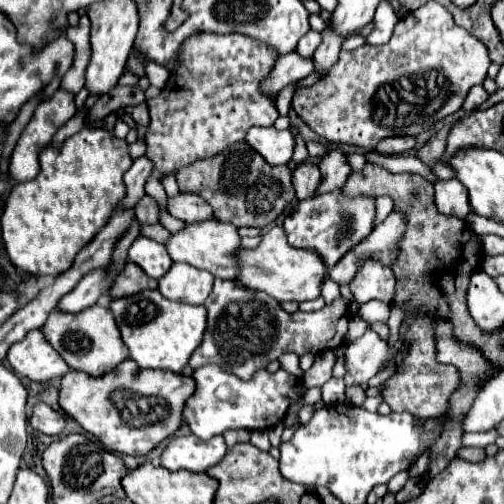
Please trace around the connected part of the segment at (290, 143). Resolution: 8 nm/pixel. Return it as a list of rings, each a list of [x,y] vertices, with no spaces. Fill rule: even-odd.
[[[252,127],[246,135],[246,141],[270,165],[290,163],[294,147],[296,147],[296,139],[292,131],[278,131],[276,127]]]

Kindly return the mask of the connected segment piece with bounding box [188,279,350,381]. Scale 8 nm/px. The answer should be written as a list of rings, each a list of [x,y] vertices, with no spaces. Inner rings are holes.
[[[220,279],[214,281],[214,289],[204,307],[208,311],[206,331],[188,365],[192,369],[198,369],[200,365],[214,363],[244,381],[284,353],[304,355],[310,351],[320,353],[326,347],[340,347],[344,343],[350,321],[350,315],[346,315],[348,305],[342,297],[332,305],[326,305],[322,311],[298,311],[290,315],[280,307],[280,303],[276,303],[276,299],[268,297],[268,293],[260,293],[242,285],[234,285],[234,281]]]

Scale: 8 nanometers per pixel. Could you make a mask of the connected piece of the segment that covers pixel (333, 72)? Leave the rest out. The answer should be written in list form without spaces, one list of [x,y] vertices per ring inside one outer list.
[[[430,1],[430,3],[426,3],[424,7],[412,11],[408,17],[402,17],[402,19],[396,23],[394,35],[392,35],[392,39],[390,39],[386,45],[378,45],[378,47],[374,47],[374,45],[364,45],[364,47],[354,49],[354,51],[342,51],[342,53],[340,53],[340,61],[330,69],[328,77],[320,79],[320,81],[314,83],[312,87],[298,89],[298,91],[294,93],[294,101],[292,101],[292,103],[294,103],[294,111],[298,113],[298,117],[300,117],[314,133],[318,133],[320,137],[324,137],[324,139],[328,139],[328,141],[332,141],[332,143],[346,143],[346,145],[358,145],[358,147],[374,149],[374,147],[378,145],[378,141],[382,141],[382,139],[386,139],[386,137],[394,137],[394,135],[418,135],[420,131],[428,131],[434,123],[442,121],[444,117],[456,113],[456,111],[462,107],[464,97],[466,97],[466,93],[470,91],[470,87],[482,85],[482,83],[484,83],[486,71],[488,71],[490,63],[492,63],[492,61],[490,61],[490,57],[488,57],[488,49],[484,49],[484,43],[482,43],[482,41],[476,41],[476,37],[472,37],[466,29],[460,29],[460,27],[454,23],[452,15],[450,15],[440,3]]]

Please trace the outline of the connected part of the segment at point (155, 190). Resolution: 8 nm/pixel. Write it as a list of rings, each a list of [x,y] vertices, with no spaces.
[[[152,175],[150,177],[150,181],[146,183],[146,193],[158,203],[158,209],[160,211],[164,211],[164,213],[168,213],[168,209],[166,209],[166,193],[164,193],[164,187],[162,187],[162,183],[160,181],[156,181],[156,175]]]

